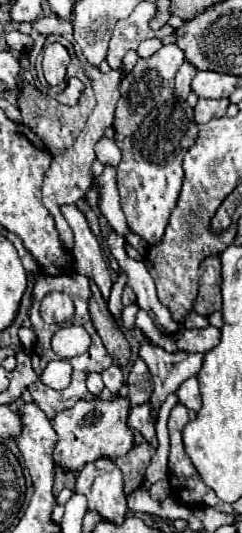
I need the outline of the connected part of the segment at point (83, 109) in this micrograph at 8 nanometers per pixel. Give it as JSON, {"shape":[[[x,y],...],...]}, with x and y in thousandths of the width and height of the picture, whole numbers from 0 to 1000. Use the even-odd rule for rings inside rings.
{"shape":[[[103,158],[87,176],[79,176],[79,206],[87,206],[87,218],[95,218],[95,233],[120,236],[186,266],[186,274],[202,278],[211,289],[260,289],[269,281],[285,281],[310,270],[310,259],[351,240],[351,229],[376,218],[384,203],[393,203],[393,180],[384,180],[376,158],[351,158],[351,173],[343,173],[335,188],[302,203],[244,195],[236,188],[161,173],[153,165],[136,165],[120,158]]]}

